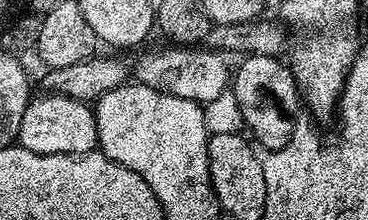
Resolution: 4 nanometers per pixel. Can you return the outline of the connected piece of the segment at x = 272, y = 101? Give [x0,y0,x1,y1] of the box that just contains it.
[229,56,301,151]

